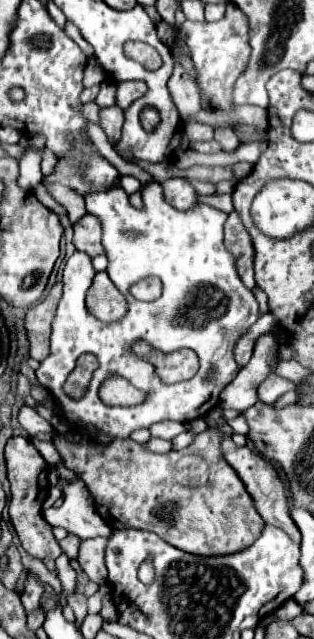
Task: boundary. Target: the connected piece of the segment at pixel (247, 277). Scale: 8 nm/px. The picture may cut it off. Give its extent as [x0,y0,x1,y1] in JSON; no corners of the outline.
[225,211,253,289]

